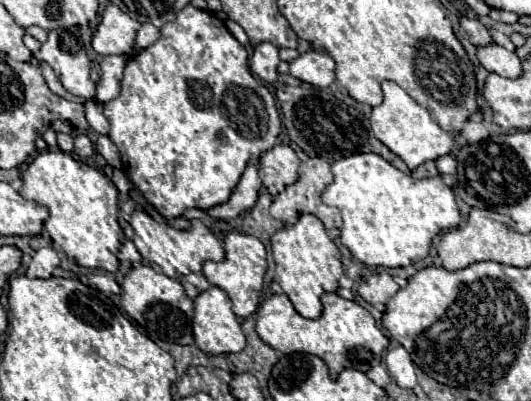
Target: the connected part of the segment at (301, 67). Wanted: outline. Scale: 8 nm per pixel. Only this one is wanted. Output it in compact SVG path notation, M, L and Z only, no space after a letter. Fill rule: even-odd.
M310 50L300 54L296 60L290 62L290 74L302 82L308 82L318 88L328 88L336 80L336 62L330 54Z

